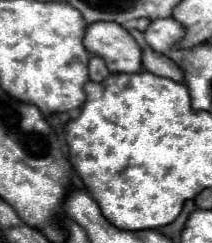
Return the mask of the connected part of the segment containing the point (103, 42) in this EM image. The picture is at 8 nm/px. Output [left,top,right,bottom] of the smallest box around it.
[83,22,141,72]

